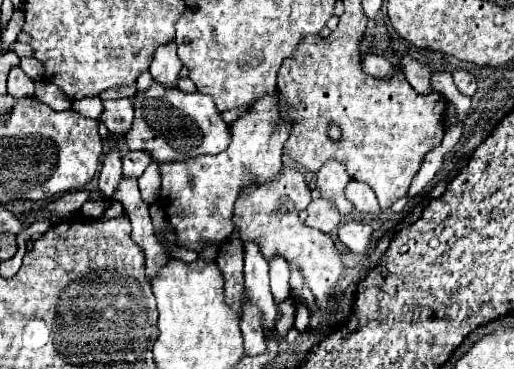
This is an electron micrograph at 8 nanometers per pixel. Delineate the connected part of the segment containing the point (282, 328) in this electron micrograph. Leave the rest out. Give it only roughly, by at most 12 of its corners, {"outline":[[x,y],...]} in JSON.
{"outline":[[295,301],[279,303],[281,317],[275,325],[277,341],[285,341],[295,323]]}

